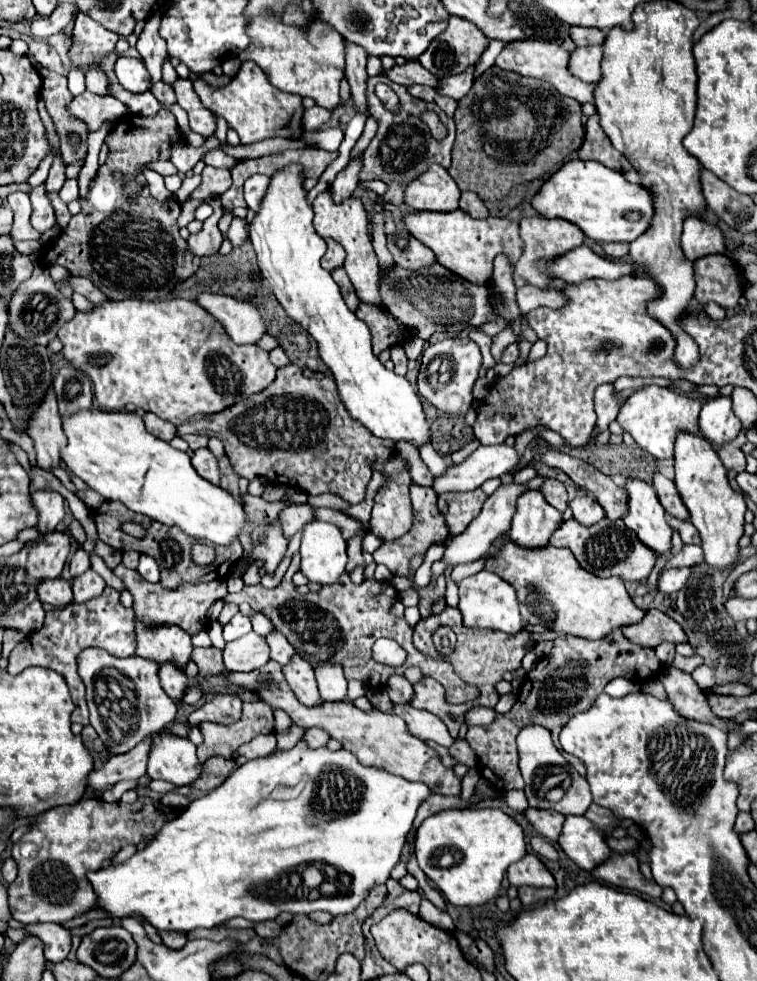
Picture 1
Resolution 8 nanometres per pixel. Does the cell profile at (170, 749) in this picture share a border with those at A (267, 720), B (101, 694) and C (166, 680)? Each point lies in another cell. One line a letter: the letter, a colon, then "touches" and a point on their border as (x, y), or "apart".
A: touches (197, 756)
B: touches (159, 731)
C: apart

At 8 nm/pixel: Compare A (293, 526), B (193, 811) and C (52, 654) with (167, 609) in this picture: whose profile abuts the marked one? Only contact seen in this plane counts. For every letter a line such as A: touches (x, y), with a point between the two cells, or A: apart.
A: apart
B: apart
C: touches (133, 614)

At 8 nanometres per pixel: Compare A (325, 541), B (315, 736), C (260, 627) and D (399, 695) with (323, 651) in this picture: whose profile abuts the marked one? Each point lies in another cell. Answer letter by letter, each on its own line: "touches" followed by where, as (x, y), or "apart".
A: touches (333, 581)
B: apart
C: touches (259, 611)
D: touches (389, 676)

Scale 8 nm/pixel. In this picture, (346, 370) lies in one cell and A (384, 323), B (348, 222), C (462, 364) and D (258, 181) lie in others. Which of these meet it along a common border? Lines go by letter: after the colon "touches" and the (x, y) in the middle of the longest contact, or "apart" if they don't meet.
A: touches (369, 333)
B: touches (313, 224)
C: touches (419, 395)
D: touches (263, 194)

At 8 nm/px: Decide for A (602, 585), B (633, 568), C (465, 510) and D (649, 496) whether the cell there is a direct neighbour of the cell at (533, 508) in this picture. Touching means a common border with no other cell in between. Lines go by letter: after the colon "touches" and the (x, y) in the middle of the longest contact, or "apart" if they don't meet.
A: touches (523, 547)
B: touches (554, 532)
C: apart
D: apart

